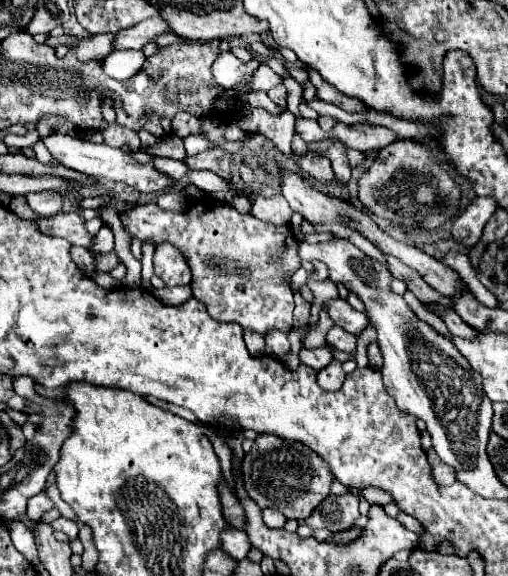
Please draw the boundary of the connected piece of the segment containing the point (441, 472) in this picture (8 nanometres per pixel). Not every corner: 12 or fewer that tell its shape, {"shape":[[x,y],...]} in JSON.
{"shape":[[432,447],[428,461],[438,485],[452,485],[456,481],[452,467],[440,461]]}

